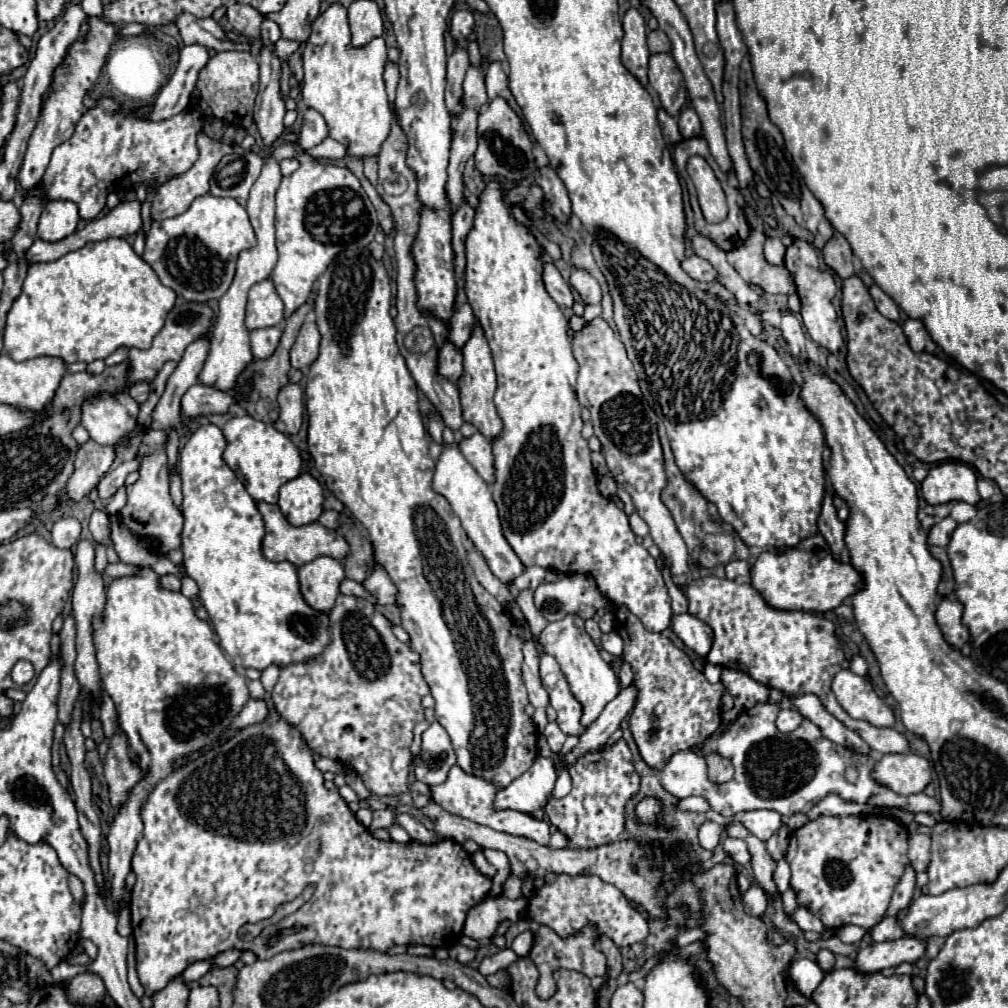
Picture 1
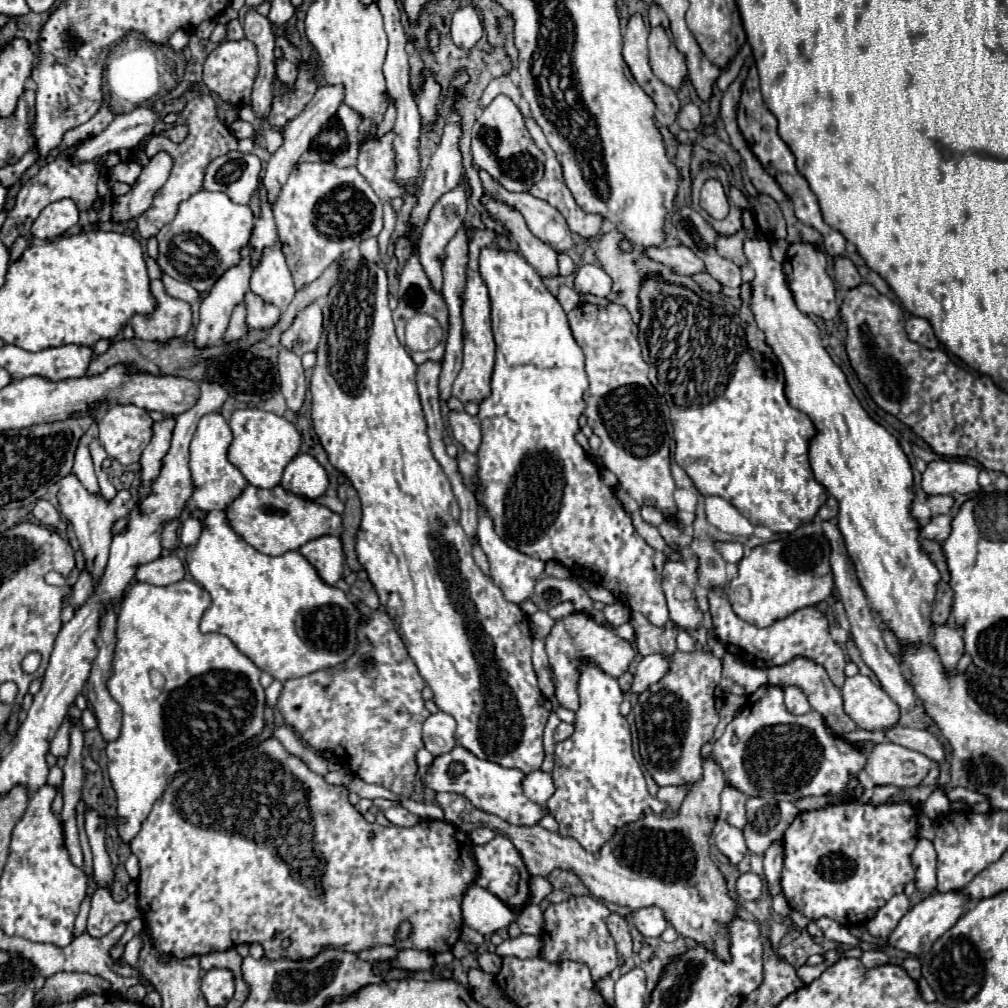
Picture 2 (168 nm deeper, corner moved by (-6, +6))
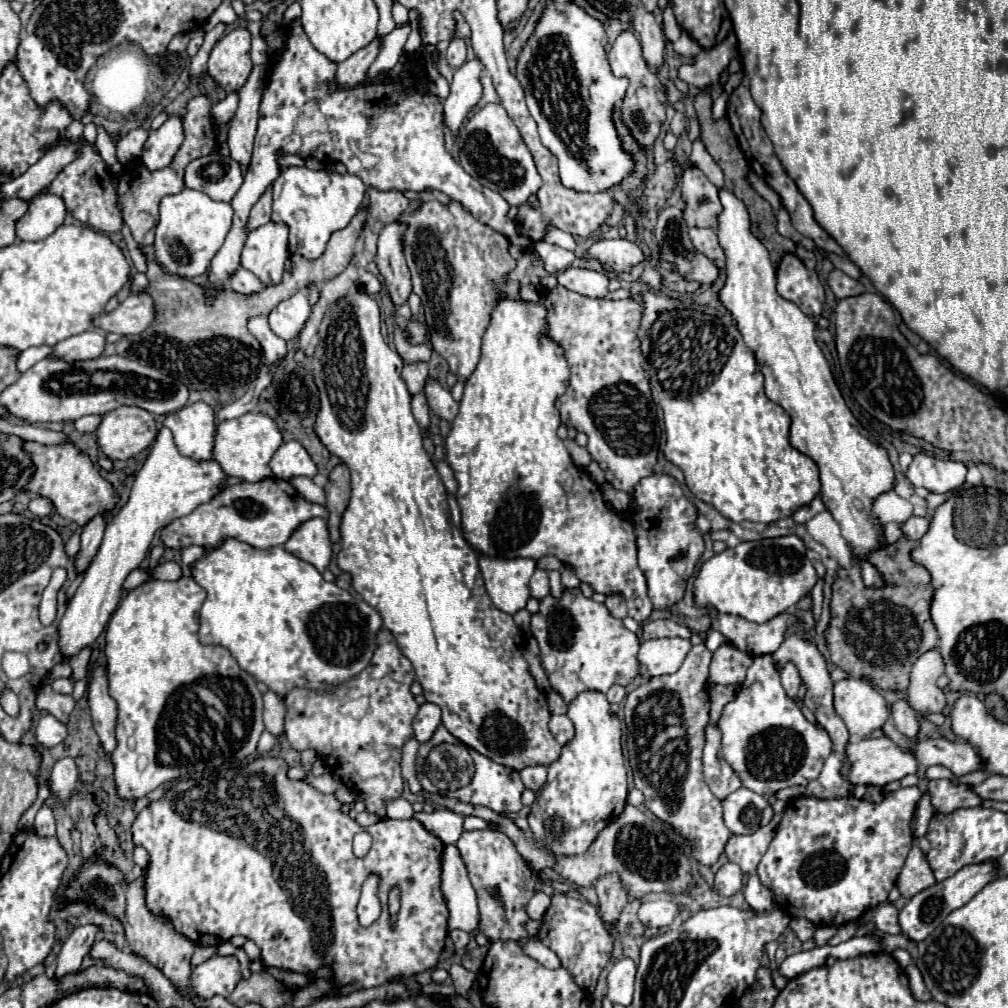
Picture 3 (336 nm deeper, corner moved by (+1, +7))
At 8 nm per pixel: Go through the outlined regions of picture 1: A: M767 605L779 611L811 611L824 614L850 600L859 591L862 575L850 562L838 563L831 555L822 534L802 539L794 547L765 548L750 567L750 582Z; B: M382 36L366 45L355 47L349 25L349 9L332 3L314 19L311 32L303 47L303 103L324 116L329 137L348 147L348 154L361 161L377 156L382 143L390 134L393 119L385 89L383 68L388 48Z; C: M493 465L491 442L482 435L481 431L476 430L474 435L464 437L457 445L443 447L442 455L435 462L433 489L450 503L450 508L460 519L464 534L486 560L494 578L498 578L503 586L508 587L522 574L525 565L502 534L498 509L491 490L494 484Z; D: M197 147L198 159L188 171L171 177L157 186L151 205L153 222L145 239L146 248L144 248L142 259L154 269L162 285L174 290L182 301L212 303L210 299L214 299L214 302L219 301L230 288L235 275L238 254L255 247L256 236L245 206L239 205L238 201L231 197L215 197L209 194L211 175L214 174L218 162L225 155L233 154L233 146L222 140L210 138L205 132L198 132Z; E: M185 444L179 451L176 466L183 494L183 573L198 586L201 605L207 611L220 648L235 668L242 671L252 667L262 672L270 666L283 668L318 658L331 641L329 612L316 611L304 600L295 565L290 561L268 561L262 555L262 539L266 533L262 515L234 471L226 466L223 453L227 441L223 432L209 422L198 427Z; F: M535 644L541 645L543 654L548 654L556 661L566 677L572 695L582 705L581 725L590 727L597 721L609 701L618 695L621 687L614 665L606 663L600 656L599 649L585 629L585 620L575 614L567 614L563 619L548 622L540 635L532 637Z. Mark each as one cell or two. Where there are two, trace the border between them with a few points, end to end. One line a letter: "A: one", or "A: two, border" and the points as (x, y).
A: one
B: one
C: two, border (457, 445), (457, 448), (467, 462), (490, 486)
D: two, border (208, 194), (201, 194), (186, 210), (175, 216), (153, 220)
E: one
F: one

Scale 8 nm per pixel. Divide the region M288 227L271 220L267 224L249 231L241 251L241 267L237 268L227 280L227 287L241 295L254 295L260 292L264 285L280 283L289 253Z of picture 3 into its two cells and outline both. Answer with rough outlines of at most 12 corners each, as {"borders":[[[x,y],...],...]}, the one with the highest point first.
{"borders":[[[271,220],[249,231],[241,267],[263,285],[280,283],[288,227]],[[242,267],[226,285],[241,295],[254,295],[264,286],[253,272]]]}

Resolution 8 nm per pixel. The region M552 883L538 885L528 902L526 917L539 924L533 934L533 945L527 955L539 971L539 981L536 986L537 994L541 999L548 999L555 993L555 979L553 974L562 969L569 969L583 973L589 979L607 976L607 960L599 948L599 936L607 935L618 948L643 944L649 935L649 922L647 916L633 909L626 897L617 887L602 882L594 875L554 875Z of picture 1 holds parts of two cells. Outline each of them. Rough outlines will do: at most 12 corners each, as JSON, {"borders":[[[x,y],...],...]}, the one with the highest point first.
{"borders":[[[554,875],[526,917],[561,937],[594,924],[618,948],[643,944],[647,916],[594,875]],[[539,924],[527,955],[539,971],[541,999],[562,969],[607,976],[599,933],[588,924],[561,937]]]}

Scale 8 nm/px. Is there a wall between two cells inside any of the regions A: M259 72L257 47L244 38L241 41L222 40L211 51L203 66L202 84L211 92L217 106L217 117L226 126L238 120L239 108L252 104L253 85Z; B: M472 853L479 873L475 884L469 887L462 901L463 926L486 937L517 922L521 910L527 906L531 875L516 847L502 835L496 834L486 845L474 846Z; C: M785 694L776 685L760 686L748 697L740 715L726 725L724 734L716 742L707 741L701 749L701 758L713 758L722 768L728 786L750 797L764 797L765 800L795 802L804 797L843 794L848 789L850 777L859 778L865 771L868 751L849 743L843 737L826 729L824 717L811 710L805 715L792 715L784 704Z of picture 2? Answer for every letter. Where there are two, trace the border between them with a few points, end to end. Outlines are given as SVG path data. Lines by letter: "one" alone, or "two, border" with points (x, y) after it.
A: two, border (211, 92), (216, 93), (238, 108)
B: two, border (475, 884), (495, 894), (513, 908), (521, 909)
C: one

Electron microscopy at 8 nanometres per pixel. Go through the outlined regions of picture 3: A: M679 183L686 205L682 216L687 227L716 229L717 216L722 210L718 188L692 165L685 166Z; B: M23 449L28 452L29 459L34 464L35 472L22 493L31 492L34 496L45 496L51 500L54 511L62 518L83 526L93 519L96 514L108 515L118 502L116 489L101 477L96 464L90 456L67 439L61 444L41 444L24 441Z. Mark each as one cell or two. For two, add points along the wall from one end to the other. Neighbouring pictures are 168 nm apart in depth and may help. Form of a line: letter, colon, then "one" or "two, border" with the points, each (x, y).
A: one
B: one

